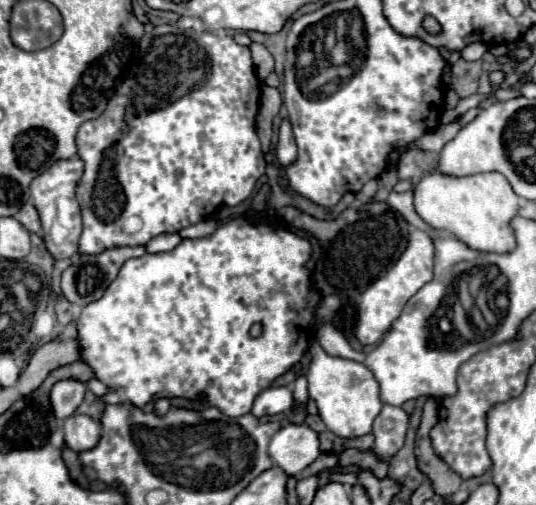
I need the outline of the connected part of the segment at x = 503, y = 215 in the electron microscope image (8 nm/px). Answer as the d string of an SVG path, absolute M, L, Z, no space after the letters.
M430 172L414 186L414 208L418 216L436 230L446 230L458 240L480 252L514 250L514 234L510 220L518 214L518 196L500 172L484 172L472 176L446 176Z

